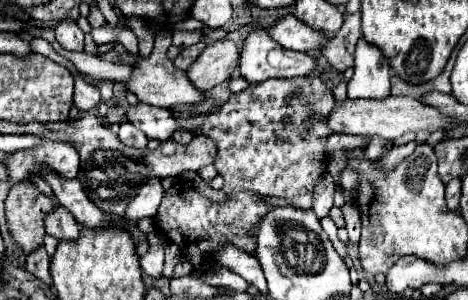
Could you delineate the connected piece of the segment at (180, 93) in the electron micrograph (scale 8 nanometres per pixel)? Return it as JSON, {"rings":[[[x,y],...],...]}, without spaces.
{"rings":[[[159,32],[155,36],[155,48],[149,58],[137,58],[133,66],[133,74],[127,82],[121,82],[127,92],[135,94],[139,102],[151,104],[151,106],[161,106],[161,108],[171,108],[175,104],[197,104],[205,100],[205,94],[195,90],[193,84],[189,82],[187,74],[179,68],[175,68],[173,60],[167,58],[167,48],[171,46],[171,34],[169,32]]]}

